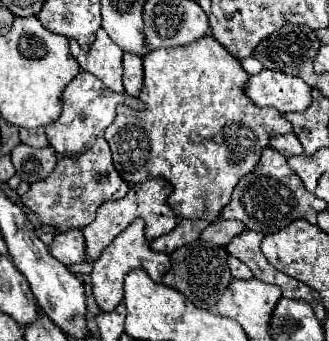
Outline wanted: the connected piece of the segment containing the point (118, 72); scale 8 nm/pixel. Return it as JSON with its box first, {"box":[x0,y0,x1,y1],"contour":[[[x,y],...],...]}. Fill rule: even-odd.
{"box":[69,29,123,93],"contour":[[[103,29],[97,31],[97,39],[87,53],[79,47],[75,39],[71,39],[69,45],[73,57],[77,59],[83,71],[89,71],[95,77],[99,77],[107,89],[115,93],[123,93],[123,63],[121,63],[123,51],[115,47],[111,37]]]}

